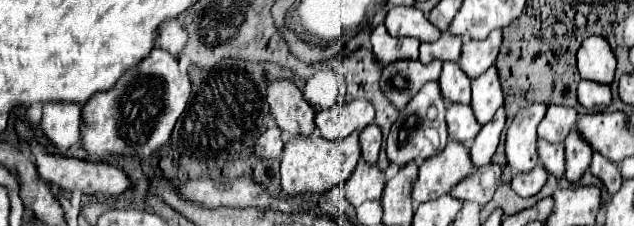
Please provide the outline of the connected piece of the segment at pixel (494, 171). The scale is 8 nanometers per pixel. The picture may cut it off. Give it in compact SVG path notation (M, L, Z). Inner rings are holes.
M496 163L478 167L472 175L464 177L452 189L452 195L462 201L476 201L480 205L486 205L494 197L500 185L500 175L502 175L502 169Z

